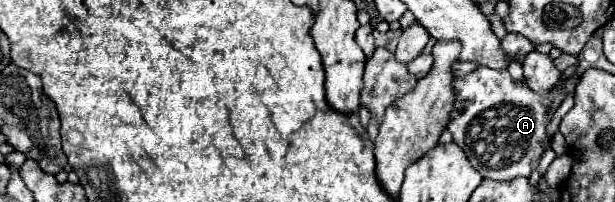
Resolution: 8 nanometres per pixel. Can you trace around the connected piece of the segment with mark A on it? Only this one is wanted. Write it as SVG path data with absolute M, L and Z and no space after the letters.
M478 67L474 73L454 81L454 109L450 113L448 131L452 139L466 153L468 161L482 173L484 179L510 181L516 177L530 177L538 167L540 157L548 145L546 139L546 107L560 91L556 85L546 97L530 91L526 81L516 83L508 71Z

